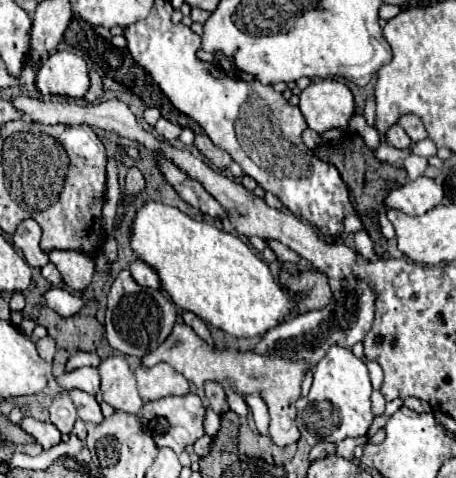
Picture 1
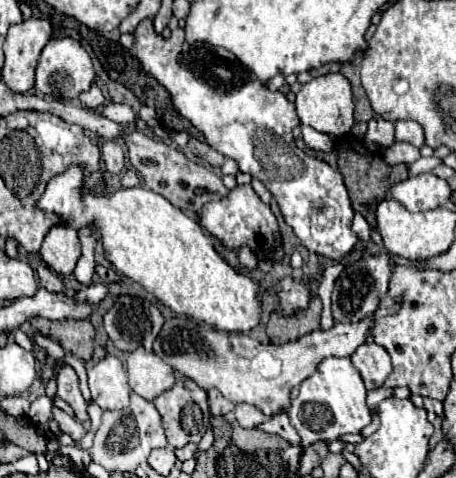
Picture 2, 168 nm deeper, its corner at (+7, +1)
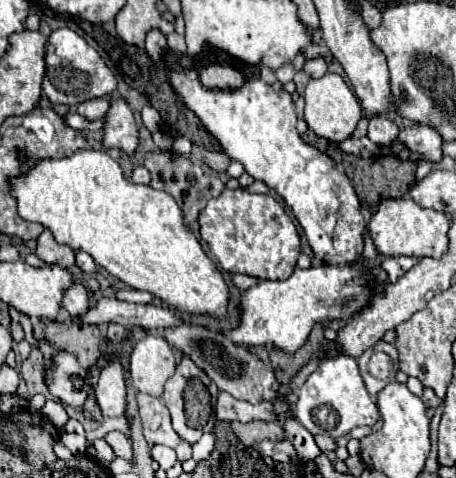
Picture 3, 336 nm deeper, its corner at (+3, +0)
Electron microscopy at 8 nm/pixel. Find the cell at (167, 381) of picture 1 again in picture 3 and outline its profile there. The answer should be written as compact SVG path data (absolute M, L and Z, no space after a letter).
M143 336L131 352L131 384L145 394L161 396L165 380L175 372L175 356L163 336Z

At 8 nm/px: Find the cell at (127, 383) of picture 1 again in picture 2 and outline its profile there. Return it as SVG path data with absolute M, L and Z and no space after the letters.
M107 355L105 359L101 359L99 363L89 363L87 365L87 375L89 375L89 389L91 389L91 397L93 401L101 407L101 409L125 409L129 405L129 395L131 389L127 385L127 373L121 365L121 361L115 355Z

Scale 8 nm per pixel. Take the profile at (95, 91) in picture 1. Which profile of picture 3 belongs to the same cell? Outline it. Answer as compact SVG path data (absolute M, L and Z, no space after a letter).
M93 98L93 100L87 100L87 102L77 106L77 114L81 114L89 122L103 118L107 110L109 110L109 100L107 98Z

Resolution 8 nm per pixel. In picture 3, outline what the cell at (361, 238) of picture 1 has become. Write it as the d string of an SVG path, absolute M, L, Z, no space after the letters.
M337 356L323 360L313 374L307 376L305 384L297 388L297 404L295 404L295 418L313 434L325 434L331 438L345 436L357 426L373 426L381 414L377 404L369 396L363 378L359 374L357 362L351 356Z

